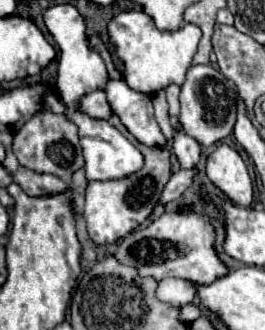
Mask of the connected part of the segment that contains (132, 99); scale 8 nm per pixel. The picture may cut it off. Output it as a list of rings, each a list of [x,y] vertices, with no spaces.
[[[122,79],[108,81],[106,95],[112,111],[120,117],[122,125],[144,145],[164,147],[166,139],[154,119],[154,107],[148,95],[130,89]]]

